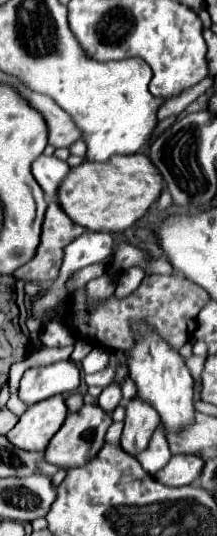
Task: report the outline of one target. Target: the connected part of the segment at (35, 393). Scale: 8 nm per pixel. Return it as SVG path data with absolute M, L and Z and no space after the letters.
M69 361L69 385L59 385L59 383L49 385L49 365L31 367L23 373L17 395L25 405L33 405L33 403L43 401L47 397L75 391L79 387L79 379L81 379L81 375L79 375L79 369L73 361Z

